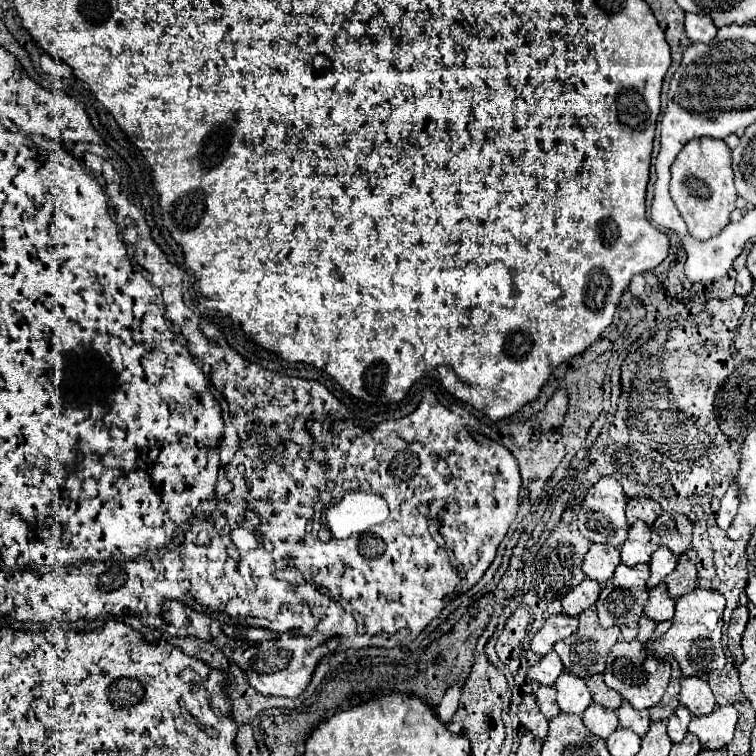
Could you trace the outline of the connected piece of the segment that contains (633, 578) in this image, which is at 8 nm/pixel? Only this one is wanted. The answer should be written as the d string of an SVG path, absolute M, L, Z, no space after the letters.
M618 564L614 576L608 582L602 584L600 598L596 600L598 624L602 624L604 628L618 626L624 640L634 640L638 636L638 620L640 620L642 610L644 610L644 606L648 602L648 588L646 588L648 576L650 576L648 564L636 564L634 568Z

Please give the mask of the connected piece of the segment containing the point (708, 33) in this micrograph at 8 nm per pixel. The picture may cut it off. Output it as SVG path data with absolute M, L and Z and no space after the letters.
M686 14L686 32L688 32L688 38L692 42L710 42L718 28L714 26L714 22L710 20L710 16L698 16L698 14Z

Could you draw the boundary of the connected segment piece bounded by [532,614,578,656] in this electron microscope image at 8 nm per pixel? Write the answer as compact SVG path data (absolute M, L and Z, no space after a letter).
M566 614L550 616L540 628L540 632L534 636L532 650L538 656L546 656L546 652L550 652L558 640L568 638L572 632L576 632L576 628L578 628L578 618L572 618Z

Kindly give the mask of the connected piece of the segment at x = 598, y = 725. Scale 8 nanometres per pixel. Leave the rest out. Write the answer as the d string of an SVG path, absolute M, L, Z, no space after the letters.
M590 704L590 708L586 708L586 712L582 714L582 720L588 732L600 738L608 738L618 728L616 712L602 708L598 704Z

